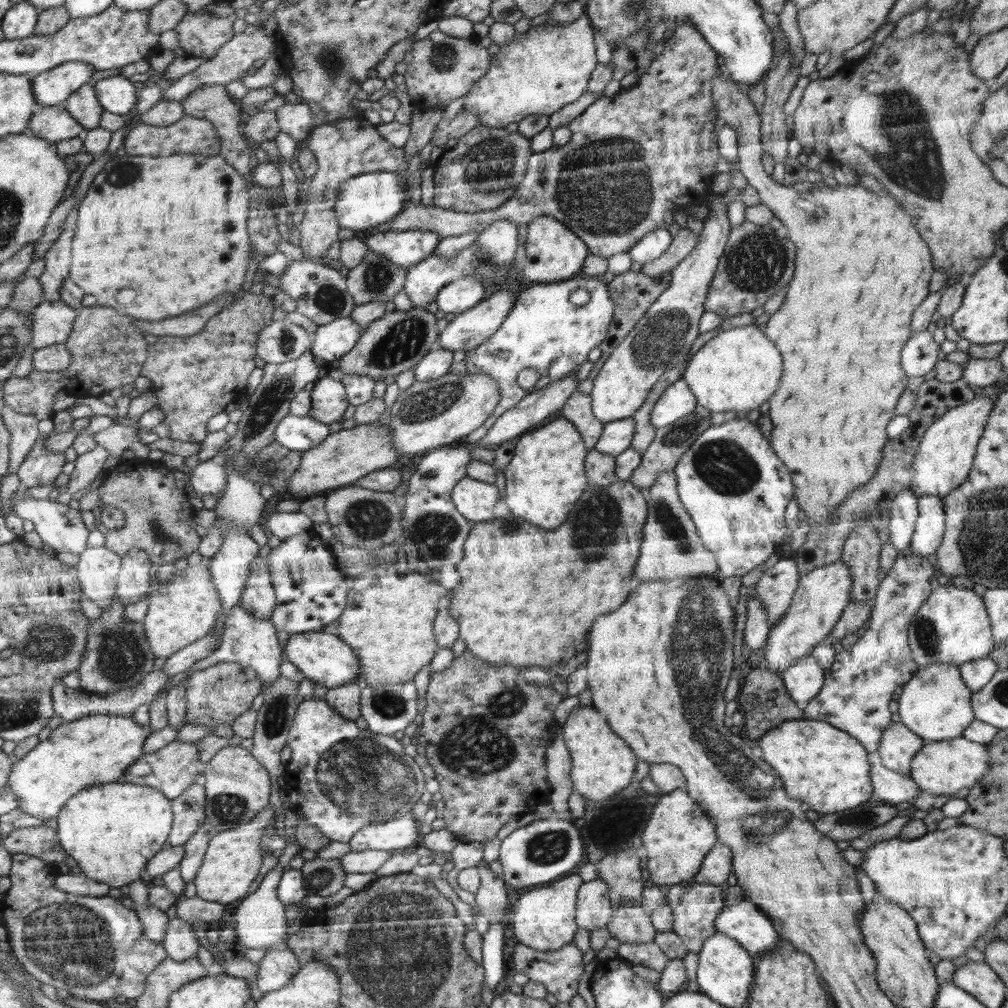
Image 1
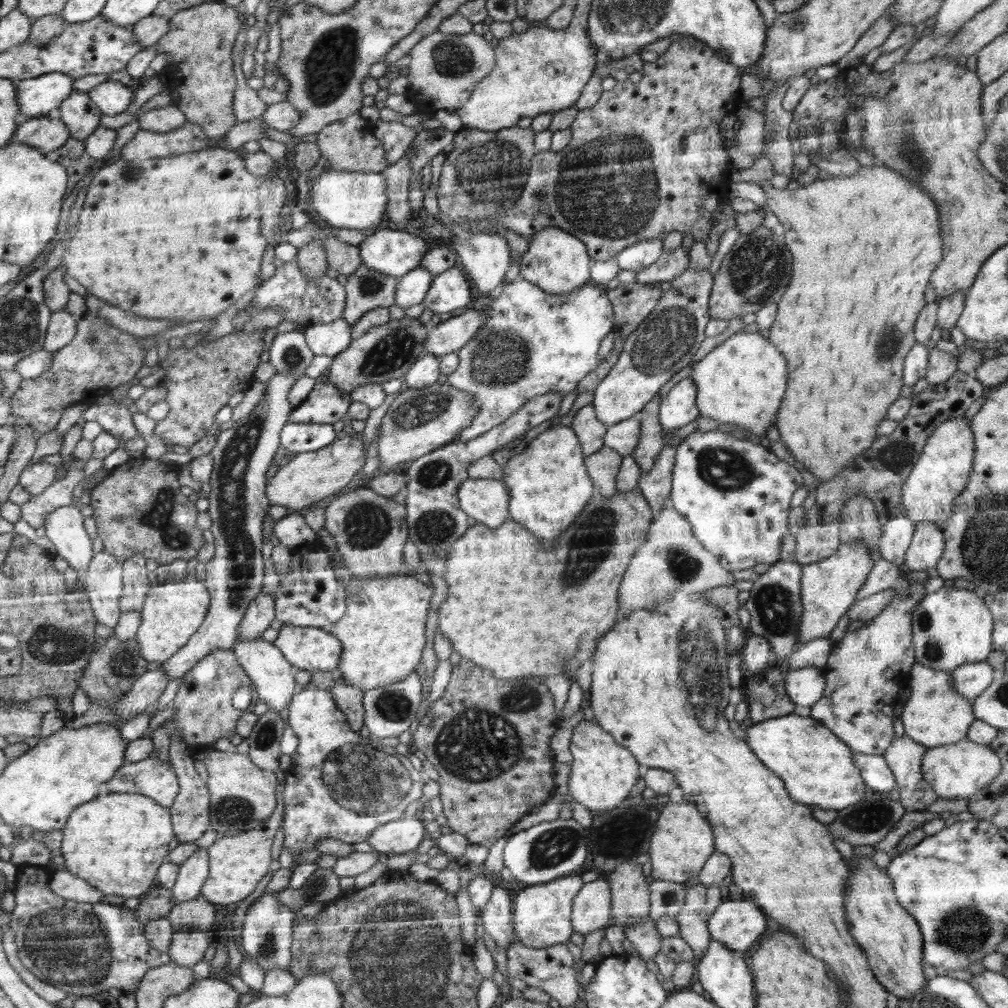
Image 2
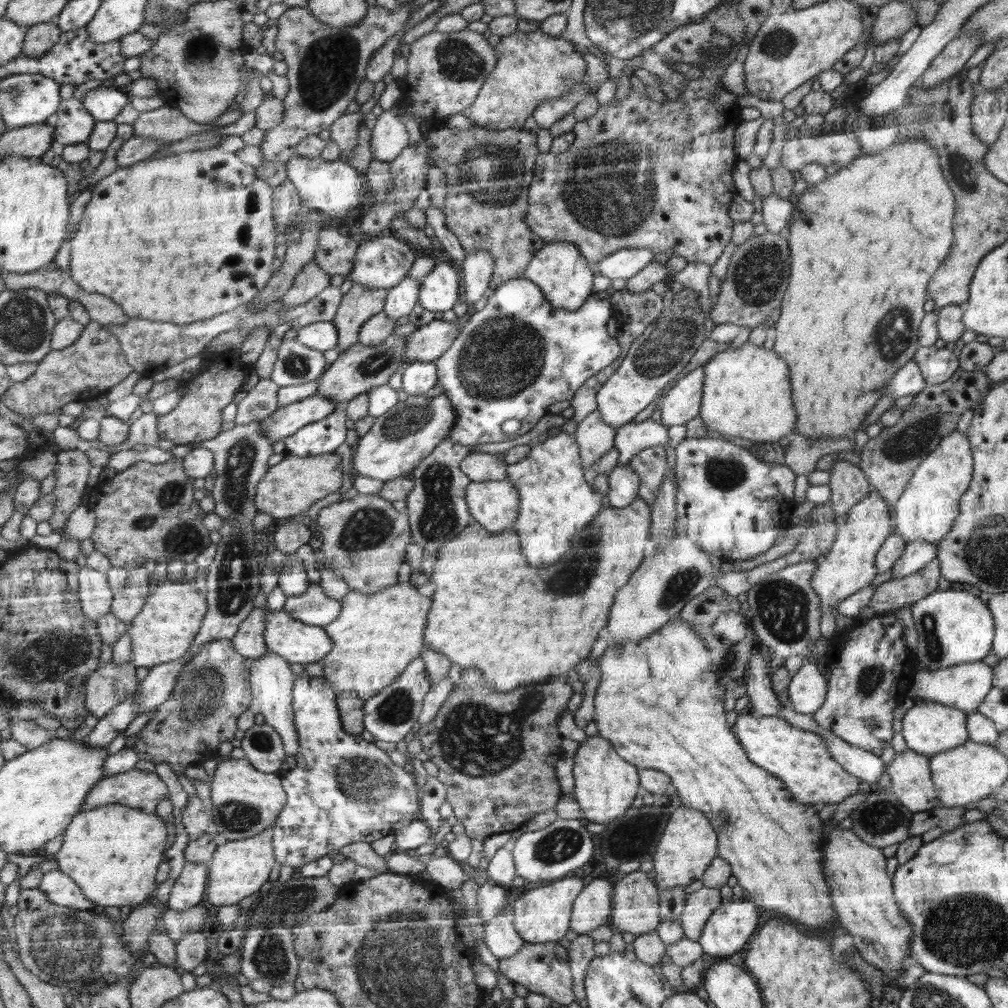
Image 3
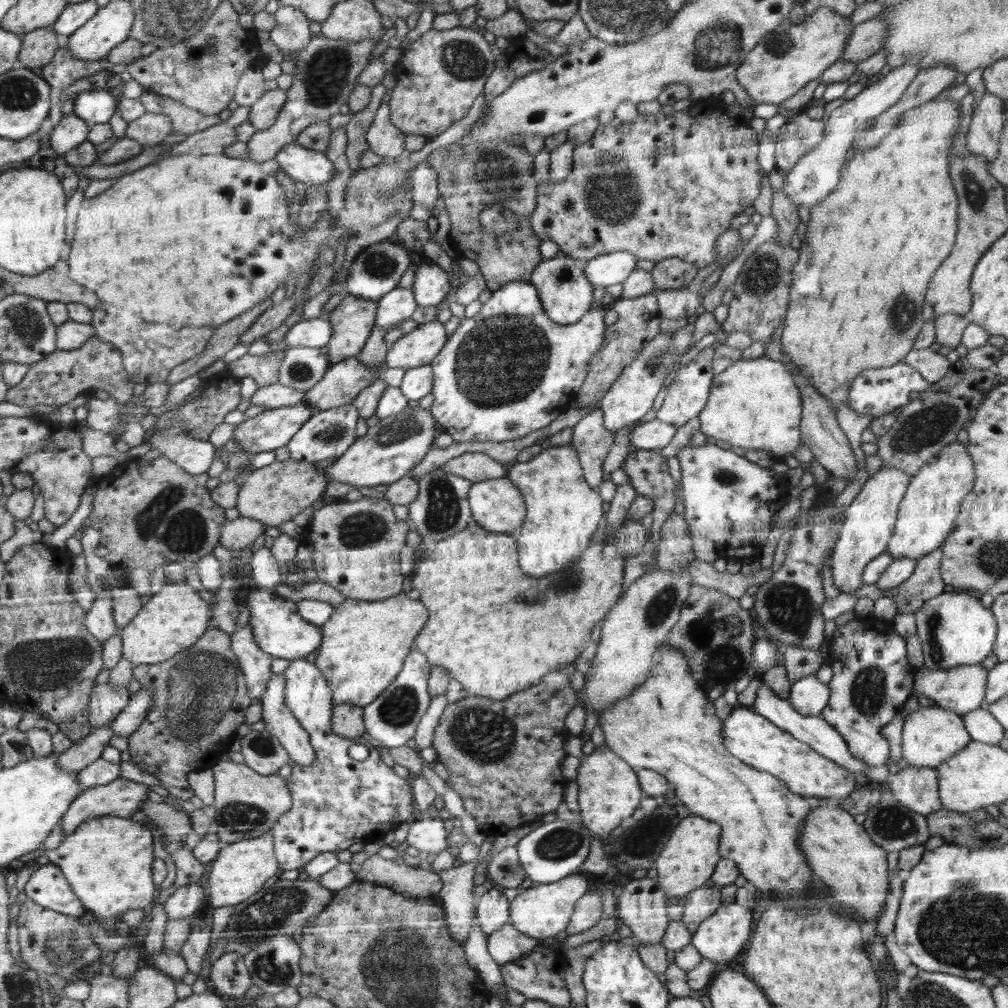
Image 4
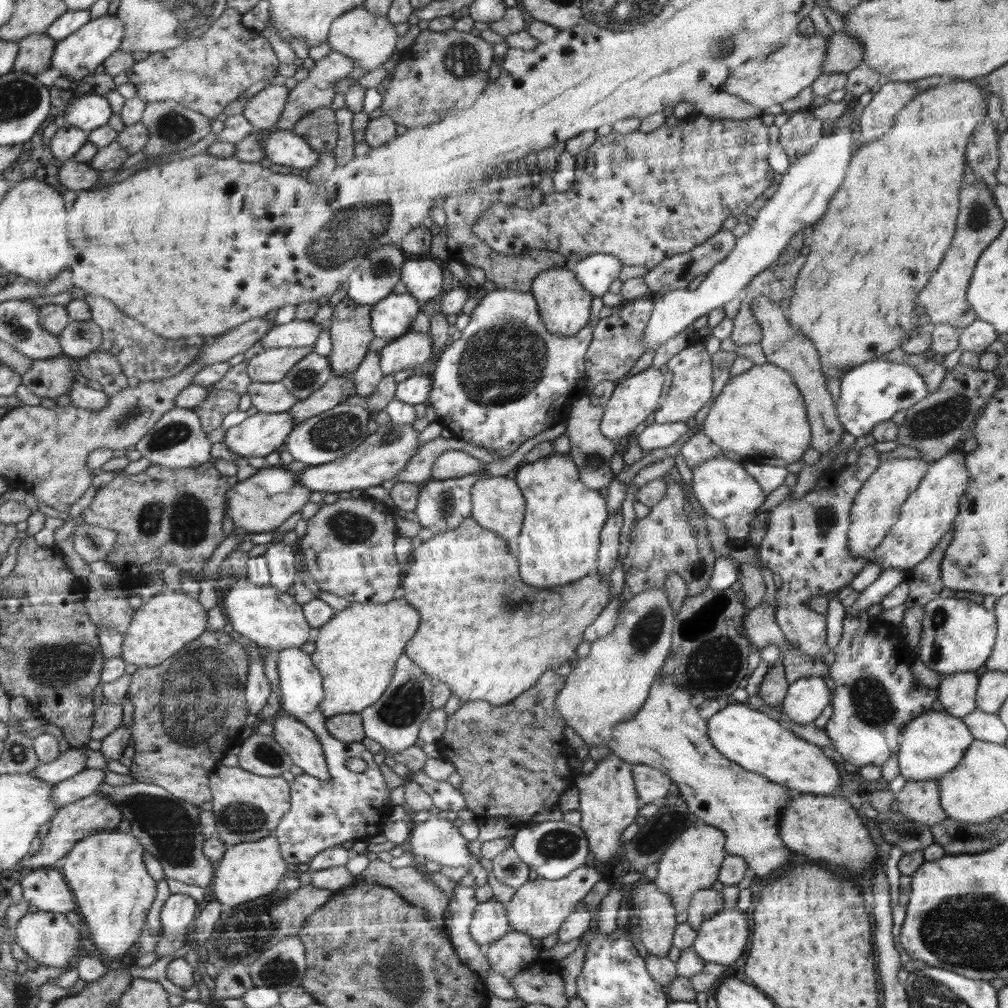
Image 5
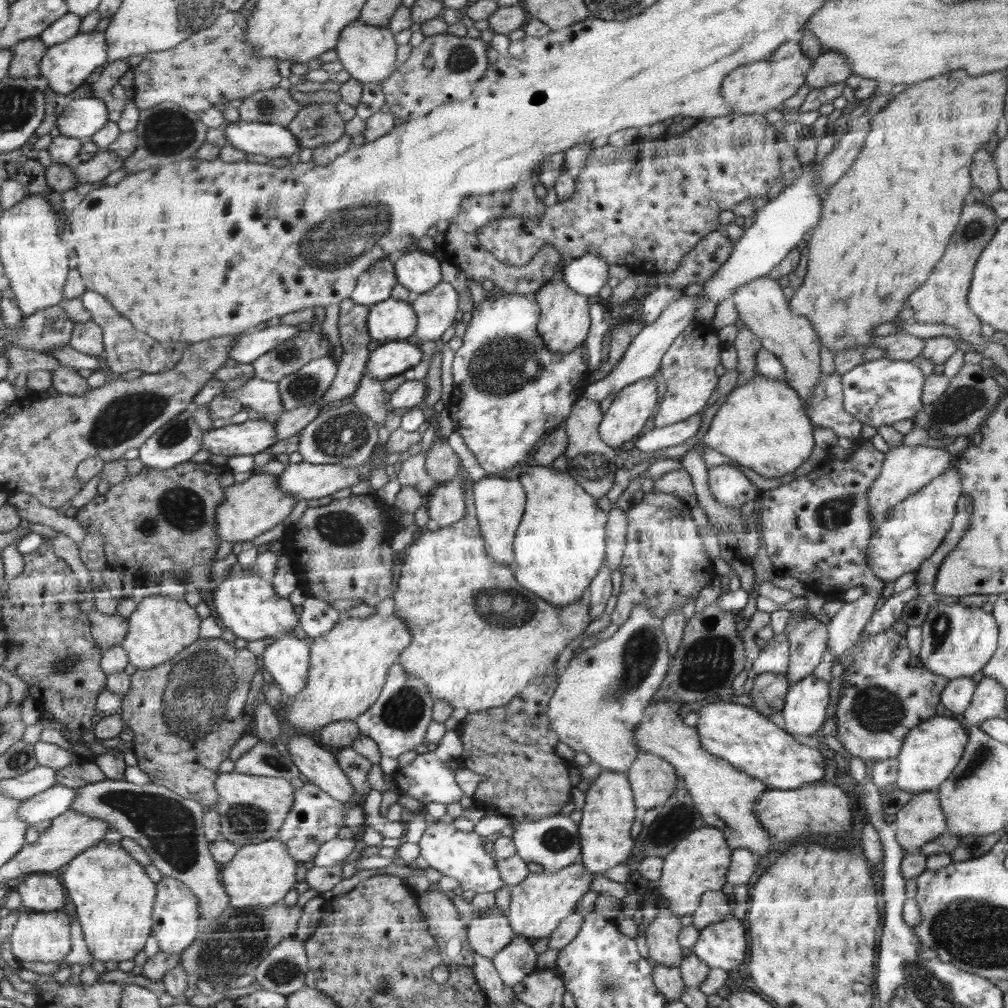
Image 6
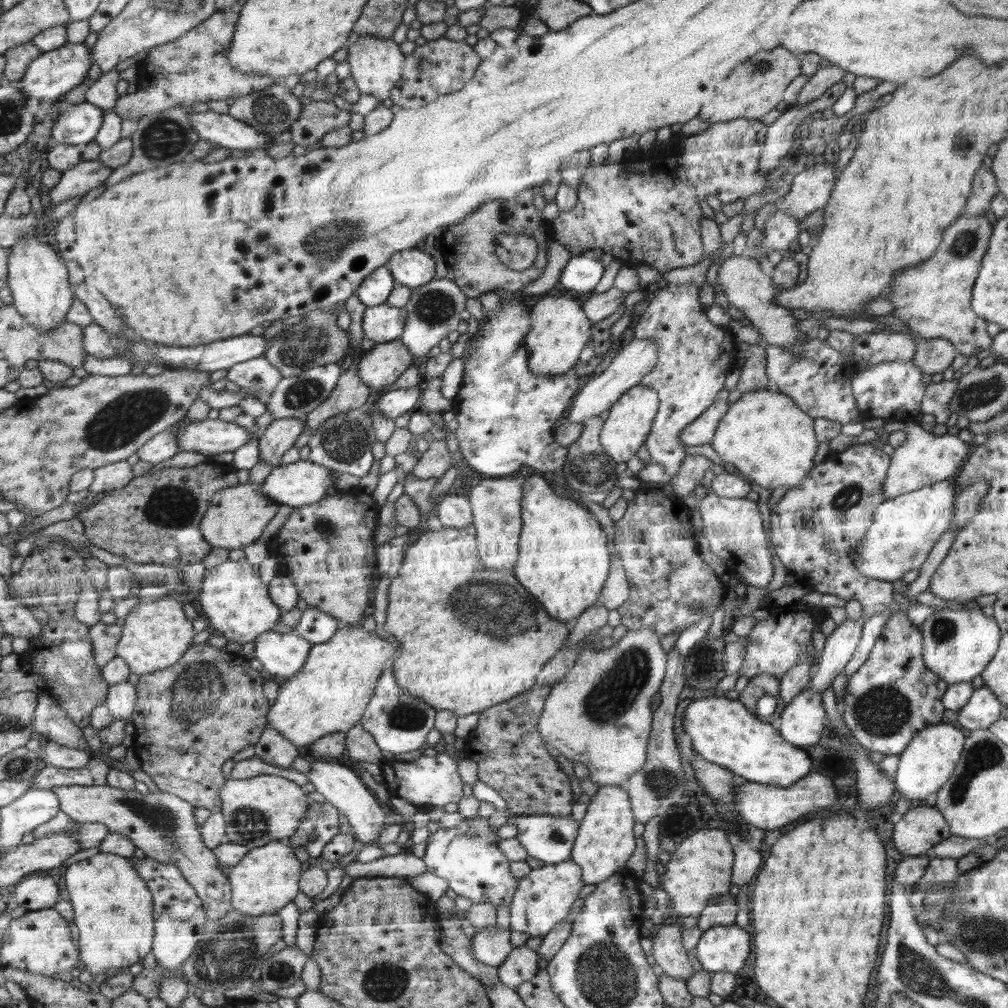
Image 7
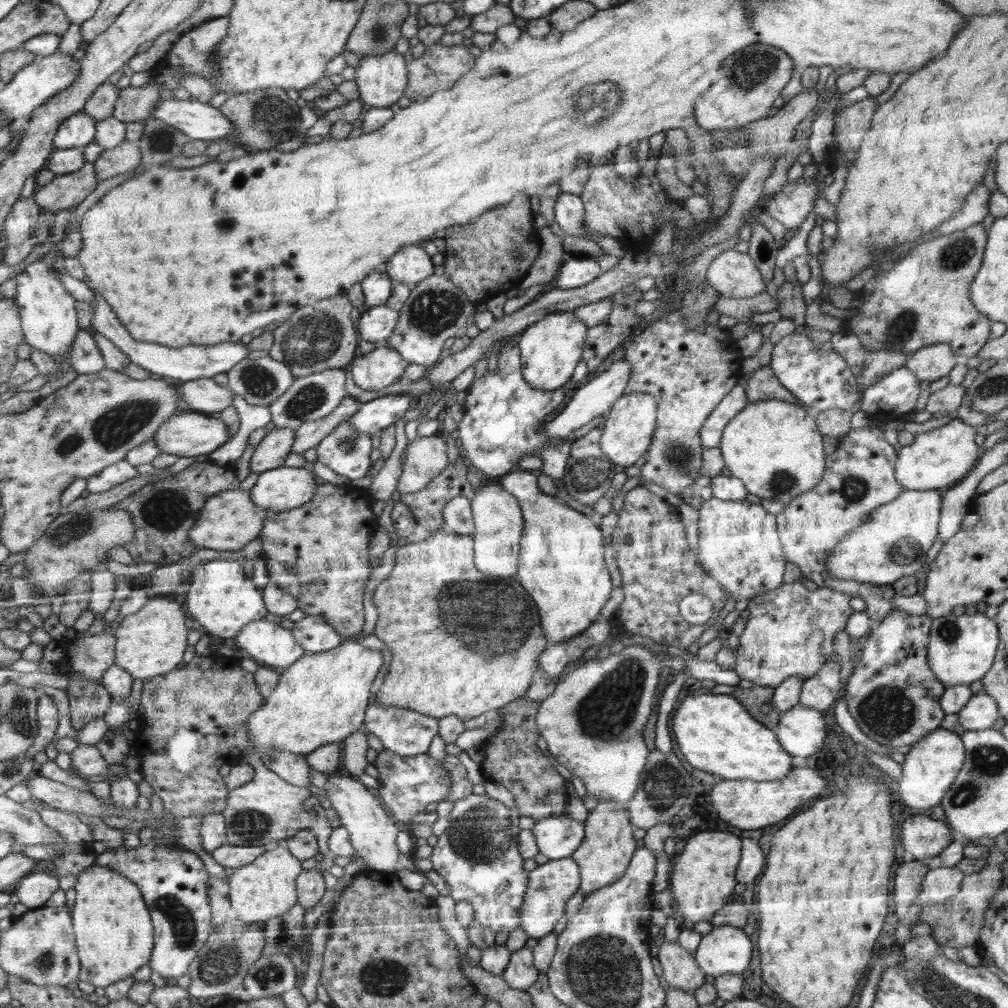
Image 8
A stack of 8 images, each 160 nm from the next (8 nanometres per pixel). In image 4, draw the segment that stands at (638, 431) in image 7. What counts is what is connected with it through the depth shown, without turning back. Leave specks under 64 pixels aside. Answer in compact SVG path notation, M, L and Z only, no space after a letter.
M688 323L684 328L676 330L674 336L666 336L664 332L660 331L654 340L642 345L638 356L624 368L623 373L616 378L601 399L599 409L603 412L603 425L606 430L616 433L624 426L640 420L652 408L658 392L664 386L666 376L674 368L674 360L689 350L692 333L694 333L694 325Z

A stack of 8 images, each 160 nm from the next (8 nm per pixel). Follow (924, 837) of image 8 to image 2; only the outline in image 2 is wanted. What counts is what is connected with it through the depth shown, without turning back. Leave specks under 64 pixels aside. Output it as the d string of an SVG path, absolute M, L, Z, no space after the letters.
M904 734L900 738L895 737L890 747L882 755L895 778L894 782L899 788L899 802L907 813L927 810L939 798L922 777L922 760L927 750L928 748L910 740L908 735Z

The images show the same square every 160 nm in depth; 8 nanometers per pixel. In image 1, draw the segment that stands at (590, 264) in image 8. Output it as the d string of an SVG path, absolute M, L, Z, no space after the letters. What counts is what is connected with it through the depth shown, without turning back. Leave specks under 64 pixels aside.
M668 229L654 230L653 233L645 234L632 249L627 253L630 255L631 263L646 264L652 262L664 254L673 241Z

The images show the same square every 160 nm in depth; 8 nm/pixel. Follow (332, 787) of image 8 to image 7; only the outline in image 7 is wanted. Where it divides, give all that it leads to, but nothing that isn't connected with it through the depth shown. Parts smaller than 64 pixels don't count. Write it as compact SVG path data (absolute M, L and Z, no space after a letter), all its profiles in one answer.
M314 760L312 769L307 773L310 787L320 792L326 802L332 804L339 814L346 816L352 827L352 836L356 840L357 848L364 848L366 845L378 845L380 833L392 824L402 824L405 819L396 810L394 814L384 814L382 806L374 798L374 794L360 782L360 778L352 772L351 768L336 764L331 760Z

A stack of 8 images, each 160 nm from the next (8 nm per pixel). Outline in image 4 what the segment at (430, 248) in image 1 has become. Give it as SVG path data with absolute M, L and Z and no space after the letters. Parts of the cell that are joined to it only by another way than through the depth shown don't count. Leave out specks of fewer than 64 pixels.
M383 240L370 245L360 250L348 268L344 291L349 295L358 296L358 298L378 301L400 286L401 279L408 272L410 264L412 264L412 260L410 260L408 252L404 248L400 248L400 244L392 243L391 240Z

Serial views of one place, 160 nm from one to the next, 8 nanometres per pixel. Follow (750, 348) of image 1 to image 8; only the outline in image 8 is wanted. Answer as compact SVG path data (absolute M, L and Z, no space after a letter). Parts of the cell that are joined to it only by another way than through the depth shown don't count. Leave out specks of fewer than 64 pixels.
M762 400L749 403L724 427L719 445L725 467L744 481L746 490L760 498L779 500L787 505L796 497L814 488L825 474L826 457L822 433L816 417L799 404L782 400Z

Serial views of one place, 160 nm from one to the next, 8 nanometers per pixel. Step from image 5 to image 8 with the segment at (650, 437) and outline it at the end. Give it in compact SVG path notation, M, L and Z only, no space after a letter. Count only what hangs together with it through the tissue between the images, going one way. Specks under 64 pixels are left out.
M734 386L702 424L702 428L699 430L699 437L703 448L716 448L719 445L726 424L730 422L733 416L738 414L739 410L742 410L748 404L744 386Z

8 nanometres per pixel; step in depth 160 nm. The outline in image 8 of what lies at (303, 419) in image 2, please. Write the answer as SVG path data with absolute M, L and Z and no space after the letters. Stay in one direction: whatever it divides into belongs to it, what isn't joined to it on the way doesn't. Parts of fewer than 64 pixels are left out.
M177 408L173 416L159 428L153 437L162 453L177 454L178 456L198 456L213 453L230 440L229 426L220 418L192 410L183 411Z

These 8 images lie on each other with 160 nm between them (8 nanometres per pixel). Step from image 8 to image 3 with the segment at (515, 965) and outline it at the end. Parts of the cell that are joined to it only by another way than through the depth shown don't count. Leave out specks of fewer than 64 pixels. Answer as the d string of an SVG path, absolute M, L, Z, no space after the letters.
M508 906L493 919L485 922L483 940L497 959L512 956L525 943L515 931L513 916Z

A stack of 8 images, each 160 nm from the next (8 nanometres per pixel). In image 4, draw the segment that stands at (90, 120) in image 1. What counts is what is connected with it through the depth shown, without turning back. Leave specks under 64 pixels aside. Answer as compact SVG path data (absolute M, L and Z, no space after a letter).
M74 112L62 115L49 137L50 144L59 155L68 153L88 140L90 127L89 123Z

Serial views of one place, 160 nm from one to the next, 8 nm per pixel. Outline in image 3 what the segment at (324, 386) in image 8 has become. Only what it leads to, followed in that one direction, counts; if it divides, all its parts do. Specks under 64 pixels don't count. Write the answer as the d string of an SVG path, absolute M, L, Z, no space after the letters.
M296 339L277 348L277 357L269 376L279 387L301 385L319 378L327 369L322 352L308 348Z

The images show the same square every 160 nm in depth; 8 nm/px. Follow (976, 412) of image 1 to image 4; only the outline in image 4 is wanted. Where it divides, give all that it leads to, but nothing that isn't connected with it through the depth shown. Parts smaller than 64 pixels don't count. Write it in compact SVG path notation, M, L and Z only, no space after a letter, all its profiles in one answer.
M957 440L945 446L934 459L921 466L911 477L900 501L893 536L888 542L886 553L891 554L894 559L918 560L941 548L952 532L962 499L972 490L974 483L975 470L967 446Z

